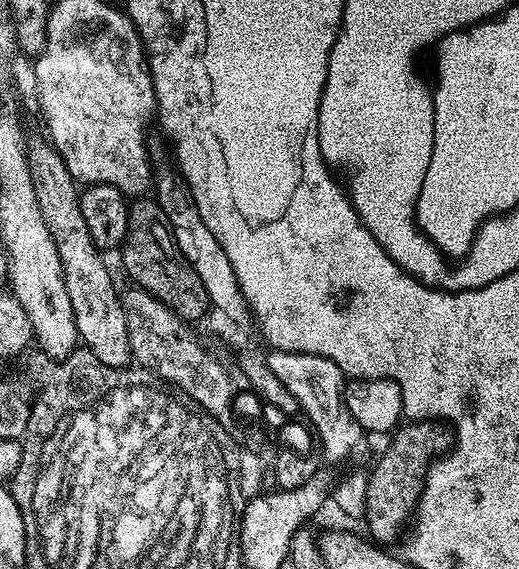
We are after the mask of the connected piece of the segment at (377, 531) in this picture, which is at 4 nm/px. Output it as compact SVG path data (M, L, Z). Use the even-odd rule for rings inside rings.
M409 420L389 439L389 447L382 452L381 459L373 466L373 471L368 471L367 474L369 483L363 525L369 529L368 537L377 544L395 541L400 536L401 529L410 525L417 504L421 501L421 494L425 490L429 467L438 458L449 453L455 442L455 434L441 420Z

